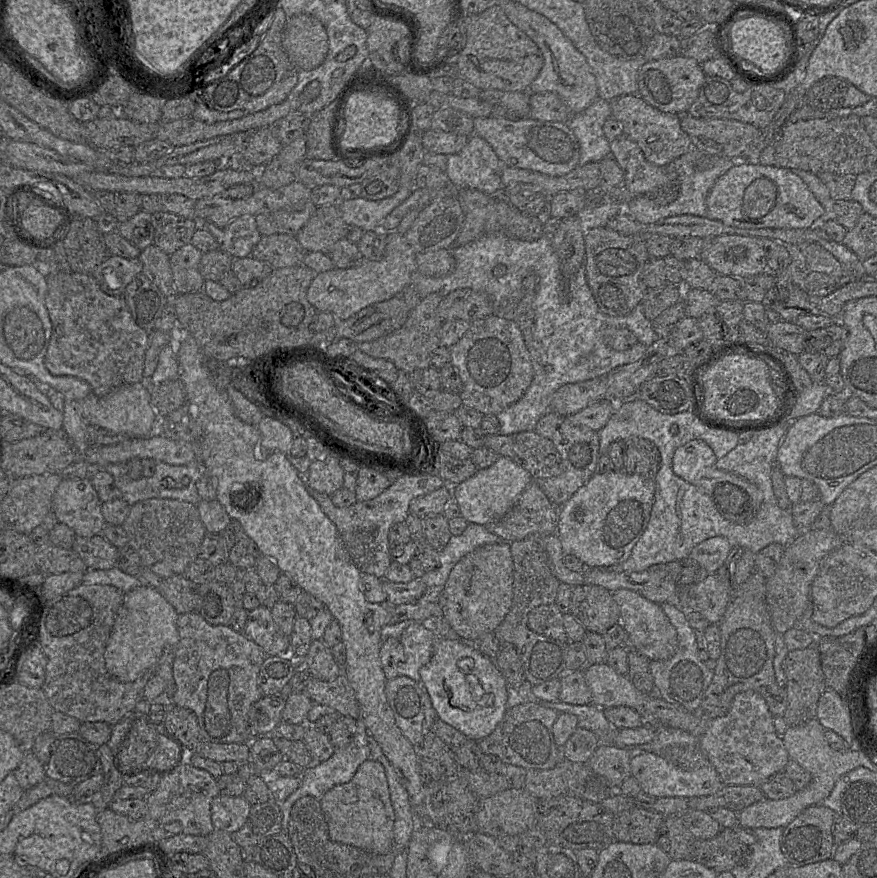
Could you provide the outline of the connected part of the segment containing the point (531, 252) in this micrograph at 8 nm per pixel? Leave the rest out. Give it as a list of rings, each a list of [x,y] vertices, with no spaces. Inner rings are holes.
[[[485,234],[470,243],[453,246],[452,254],[456,262],[452,273],[443,277],[430,277],[416,272],[412,284],[420,298],[431,293],[445,297],[454,290],[470,288],[486,292],[492,298],[497,312],[499,306],[506,301],[516,301],[518,305],[522,298],[523,279],[528,274],[534,272],[539,277],[534,300],[533,335],[536,343],[542,347],[540,364],[543,365],[544,373],[535,375],[525,394],[497,415],[500,435],[534,431],[540,418],[551,410],[552,395],[561,386],[607,377],[615,368],[638,361],[646,348],[660,339],[651,321],[646,318],[641,304],[622,317],[608,316],[600,311],[586,280],[585,261],[566,282],[551,236],[525,241],[502,234]],[[499,264],[506,267],[506,273],[495,277],[493,269]],[[609,327],[627,328],[639,342],[628,350],[616,351],[604,343],[604,330]]]

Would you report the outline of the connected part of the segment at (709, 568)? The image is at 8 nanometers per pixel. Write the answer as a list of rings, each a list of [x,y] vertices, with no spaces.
[[[717,536],[696,545],[689,558],[701,565],[708,574],[715,574],[724,564],[732,548],[727,539]]]

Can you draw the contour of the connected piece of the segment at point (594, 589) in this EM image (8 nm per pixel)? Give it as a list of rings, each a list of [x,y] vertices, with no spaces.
[[[591,584],[575,586],[570,613],[587,632],[604,635],[612,626],[620,624],[620,610],[609,590]]]

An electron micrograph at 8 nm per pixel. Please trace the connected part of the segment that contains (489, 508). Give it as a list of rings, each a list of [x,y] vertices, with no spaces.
[[[499,456],[497,461],[488,468],[478,469],[472,477],[451,486],[452,500],[457,503],[461,516],[468,523],[489,526],[513,508],[532,480],[529,472],[523,467],[507,457]]]

